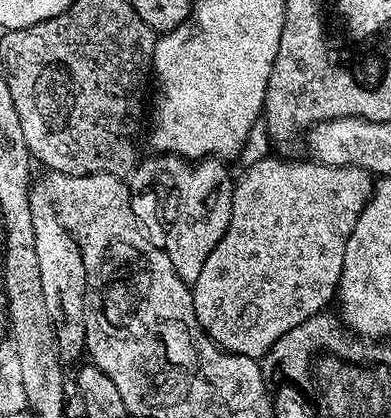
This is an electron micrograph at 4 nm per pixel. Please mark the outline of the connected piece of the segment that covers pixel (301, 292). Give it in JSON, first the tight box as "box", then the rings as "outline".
{"box":[190,156,374,358],"outline":[[[268,156],[265,160],[256,160],[244,172],[244,177],[235,181],[232,189],[232,209],[230,210],[230,226],[226,226],[226,234],[210,250],[210,258],[206,258],[206,263],[202,265],[202,274],[190,285],[192,289],[192,301],[194,302],[194,314],[198,314],[198,322],[204,328],[204,333],[211,340],[219,344],[225,352],[233,352],[239,356],[250,356],[253,358],[267,357],[268,352],[294,326],[306,322],[314,314],[325,311],[328,304],[337,299],[340,279],[342,278],[342,266],[346,258],[346,242],[362,214],[362,210],[368,204],[374,191],[373,173],[359,168],[358,166],[326,166],[304,160],[275,160]]]}

